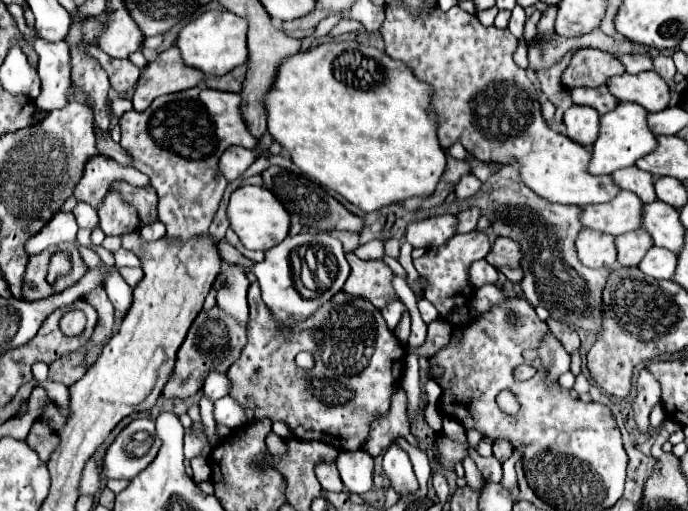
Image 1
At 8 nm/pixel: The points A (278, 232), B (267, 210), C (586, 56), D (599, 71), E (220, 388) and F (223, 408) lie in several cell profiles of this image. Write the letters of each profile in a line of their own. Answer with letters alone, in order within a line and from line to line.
A B
C D
E
F

